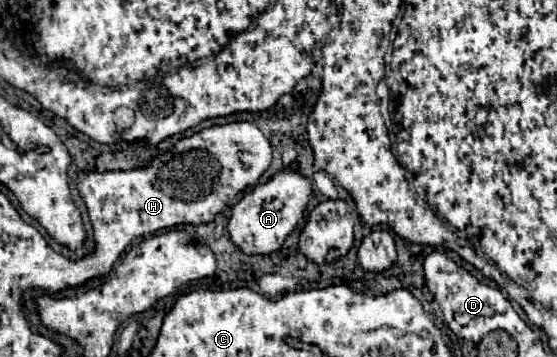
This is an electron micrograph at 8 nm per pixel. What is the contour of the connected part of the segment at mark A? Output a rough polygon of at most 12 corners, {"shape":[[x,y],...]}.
{"shape":[[284,170],[232,208],[230,240],[270,254],[304,216],[312,188]]}

